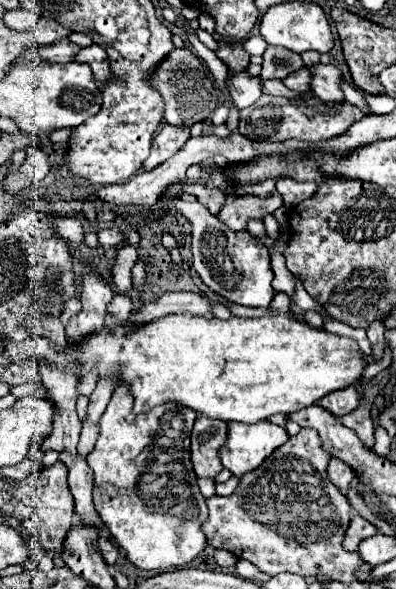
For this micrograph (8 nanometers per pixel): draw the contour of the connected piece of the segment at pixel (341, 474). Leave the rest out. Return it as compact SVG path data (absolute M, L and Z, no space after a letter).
M331 458L331 460L329 460L327 474L329 474L331 482L333 482L339 490L347 490L347 488L349 488L349 482L355 478L353 468L347 466L345 462L341 462L339 458Z

